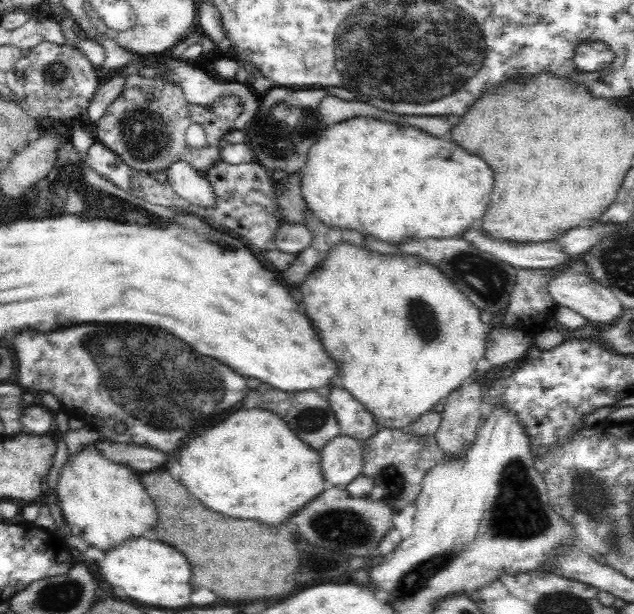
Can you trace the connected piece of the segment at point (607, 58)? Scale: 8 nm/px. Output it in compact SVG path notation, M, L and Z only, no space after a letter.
M580 42L574 49L573 62L578 70L593 73L608 68L614 62L615 52L604 42Z

